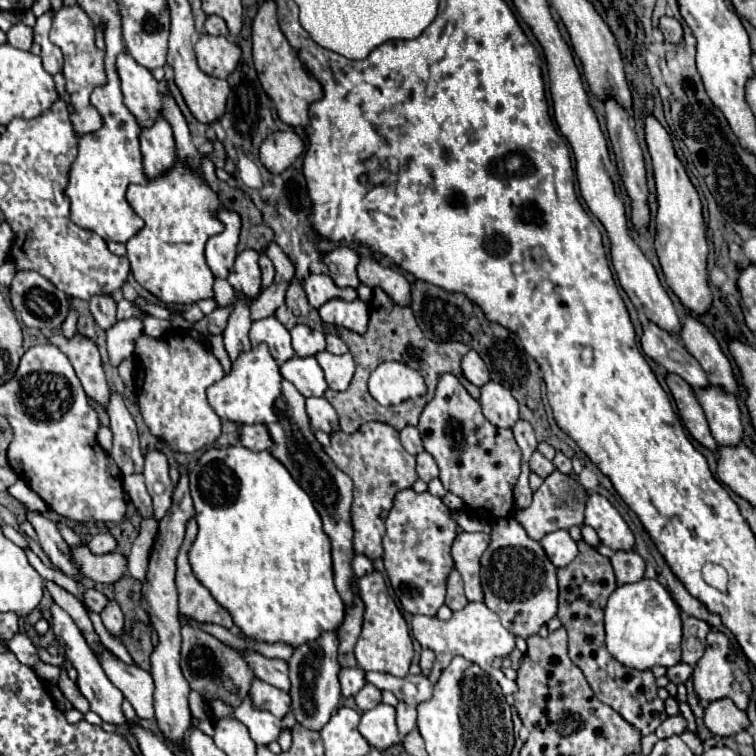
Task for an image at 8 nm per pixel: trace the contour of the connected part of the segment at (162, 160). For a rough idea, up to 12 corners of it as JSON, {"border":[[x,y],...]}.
{"border":[[162,115],[142,129],[142,163],[148,179],[174,167],[176,145]]}

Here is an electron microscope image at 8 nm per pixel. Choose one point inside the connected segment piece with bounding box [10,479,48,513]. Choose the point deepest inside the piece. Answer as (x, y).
(20, 490)

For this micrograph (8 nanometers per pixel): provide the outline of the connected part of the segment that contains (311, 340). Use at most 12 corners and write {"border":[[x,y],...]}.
{"border":[[306,325],[292,331],[298,357],[312,357],[326,349],[324,333]]}

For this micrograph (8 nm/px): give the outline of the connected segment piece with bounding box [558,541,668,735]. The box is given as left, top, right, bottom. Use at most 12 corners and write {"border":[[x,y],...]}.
{"border":[[578,541],[558,569],[570,659],[602,703],[642,735],[668,717],[650,669],[604,643],[610,559]]}

